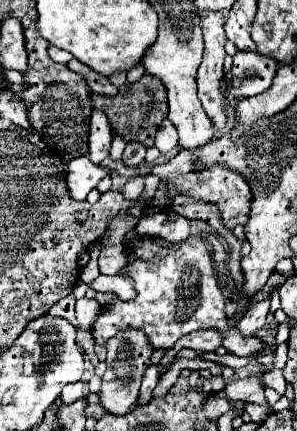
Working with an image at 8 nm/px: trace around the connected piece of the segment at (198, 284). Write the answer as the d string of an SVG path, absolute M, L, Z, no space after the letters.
M143 236L137 240L137 244L127 244L127 266L123 268L123 274L129 274L135 282L137 296L129 302L123 302L115 298L111 304L107 304L99 318L93 324L93 338L97 344L105 344L111 336L115 336L117 330L123 328L141 328L153 348L173 348L173 344L193 332L193 330L205 330L205 328L219 328L225 334L223 346L235 354L235 356L249 356L259 350L263 350L263 342L259 338L243 338L237 334L235 328L227 326L225 316L225 300L223 292L215 274L215 268L211 264L211 254L205 246L205 242L197 236L187 238L181 242L179 248L163 248L153 238Z

